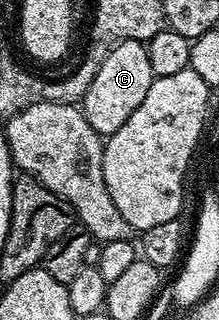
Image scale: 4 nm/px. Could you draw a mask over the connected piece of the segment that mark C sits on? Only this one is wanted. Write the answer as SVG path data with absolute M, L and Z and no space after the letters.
M123 40L117 43L106 55L106 59L91 81L90 88L79 103L85 112L91 129L102 137L108 137L116 133L127 122L127 117L139 109L143 97L147 97L147 89L151 89L154 81L154 73L151 69L151 61L147 61L147 49L145 43L139 40Z

